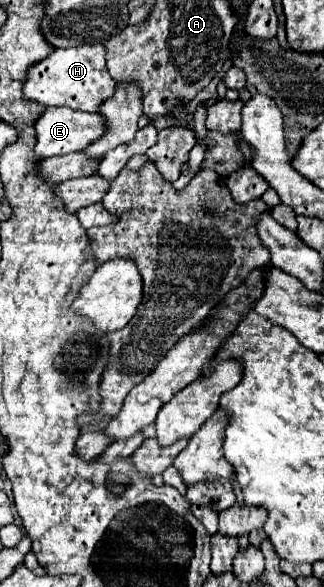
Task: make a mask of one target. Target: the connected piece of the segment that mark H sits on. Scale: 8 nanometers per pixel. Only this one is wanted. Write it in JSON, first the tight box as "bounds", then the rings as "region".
{"bounds":[23,43,115,113],"region":[[[85,43],[71,49],[55,49],[47,59],[31,67],[23,93],[27,99],[47,107],[53,105],[97,113],[101,103],[115,93],[115,79],[109,75],[105,61],[105,47],[99,43]]]}

